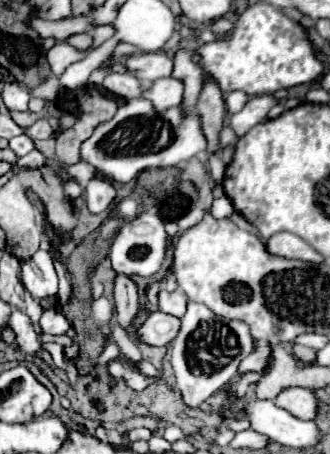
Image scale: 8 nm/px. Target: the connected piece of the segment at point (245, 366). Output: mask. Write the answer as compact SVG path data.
M258 344L254 352L250 352L238 366L238 374L244 376L246 372L262 372L270 364L270 348L266 344Z

